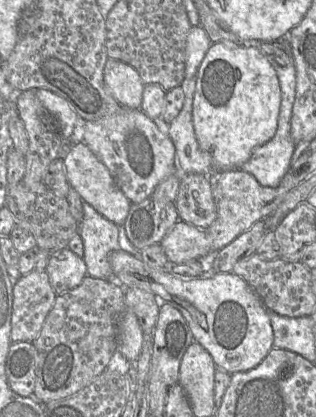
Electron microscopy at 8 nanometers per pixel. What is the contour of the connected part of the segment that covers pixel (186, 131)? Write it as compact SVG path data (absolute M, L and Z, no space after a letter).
M196 78L184 79L180 85L185 99L180 113L169 124L168 136L172 140L179 164L185 174L209 175L214 172L212 157L201 150L192 121L193 97Z

